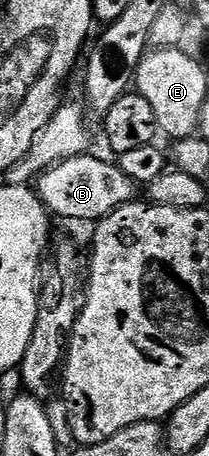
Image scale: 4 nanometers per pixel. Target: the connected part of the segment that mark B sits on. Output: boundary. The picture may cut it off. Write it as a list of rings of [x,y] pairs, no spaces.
[[[90,156],[64,159],[60,164],[50,166],[37,178],[36,192],[47,213],[55,218],[67,217],[70,221],[97,223],[120,206],[131,204],[135,200],[135,183],[128,179],[128,175],[124,175],[118,164],[113,160],[101,161],[98,157]]]

